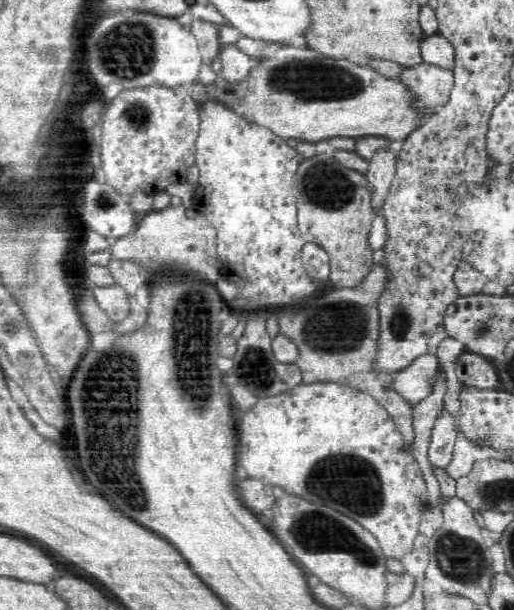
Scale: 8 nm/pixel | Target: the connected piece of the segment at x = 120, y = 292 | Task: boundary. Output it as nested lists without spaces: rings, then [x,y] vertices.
[[[118,284],[106,287],[92,285],[91,289],[96,302],[110,320],[117,323],[124,321],[130,315],[129,294],[122,286]]]

